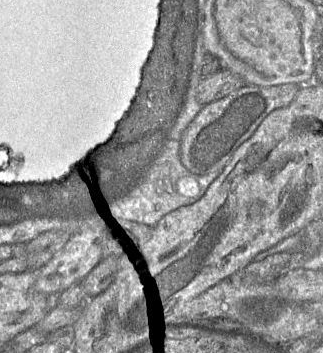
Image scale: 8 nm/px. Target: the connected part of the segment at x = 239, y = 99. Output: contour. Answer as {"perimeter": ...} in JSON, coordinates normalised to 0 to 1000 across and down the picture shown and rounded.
{"perimeter":[[[889,235],[858,244],[755,238],[693,278],[628,297],[557,394],[557,450],[570,473],[607,496],[684,487],[724,431],[796,368],[848,312],[895,300],[932,244]]]}

